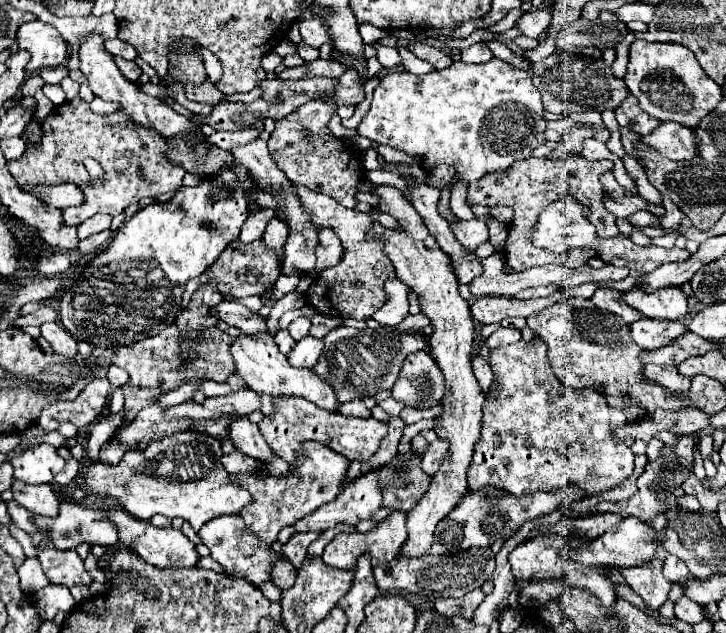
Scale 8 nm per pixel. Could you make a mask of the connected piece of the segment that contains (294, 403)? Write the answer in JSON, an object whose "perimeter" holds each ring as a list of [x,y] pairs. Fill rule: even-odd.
{"perimeter":[[[283,397],[277,401],[273,417],[263,417],[259,431],[265,437],[267,445],[287,463],[295,463],[301,455],[301,445],[305,441],[319,441],[325,447],[345,455],[349,461],[367,461],[379,449],[381,439],[387,435],[387,421],[377,419],[355,419],[343,417],[335,411],[325,411],[315,403],[309,403],[301,397]]]}

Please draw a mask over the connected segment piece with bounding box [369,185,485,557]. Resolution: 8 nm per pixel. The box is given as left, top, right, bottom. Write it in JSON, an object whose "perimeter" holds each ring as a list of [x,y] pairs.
{"perimeter":[[[375,185],[371,193],[379,197],[379,203],[373,205],[373,211],[393,215],[397,219],[397,229],[381,227],[381,223],[373,221],[373,227],[369,229],[369,243],[373,241],[383,243],[383,251],[391,259],[397,277],[421,297],[419,299],[421,311],[431,319],[431,325],[435,327],[433,335],[429,337],[429,351],[437,361],[437,365],[441,367],[447,385],[443,399],[445,411],[439,417],[441,423],[435,427],[435,431],[439,437],[451,443],[449,455],[445,457],[441,469],[433,475],[429,491],[415,505],[415,509],[407,513],[409,537],[401,547],[401,557],[421,557],[433,545],[433,533],[437,523],[445,519],[453,511],[457,501],[461,501],[467,495],[467,467],[471,463],[473,447],[481,431],[481,415],[483,415],[481,407],[485,401],[485,393],[481,391],[471,367],[471,357],[475,349],[475,325],[467,301],[457,291],[457,279],[451,273],[449,257],[439,249],[433,235],[429,235],[421,217],[403,197],[401,189],[391,185]]]}

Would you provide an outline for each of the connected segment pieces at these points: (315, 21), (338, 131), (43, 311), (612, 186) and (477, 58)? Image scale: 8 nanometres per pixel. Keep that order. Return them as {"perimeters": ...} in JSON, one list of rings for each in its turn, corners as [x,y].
{"perimeters":[[[[313,17],[313,19],[307,19],[307,21],[301,21],[301,37],[303,37],[303,43],[319,49],[323,43],[329,41],[329,35],[327,35],[327,29],[323,25],[323,19],[321,17]]],[[[339,116],[332,117],[332,120],[330,120],[328,127],[330,131],[336,136],[336,137],[354,137],[357,135],[357,129],[346,129],[341,124],[341,119]]],[[[43,305],[41,309],[37,309],[31,315],[19,317],[17,321],[13,321],[13,327],[27,327],[27,325],[43,325],[47,321],[57,321],[57,311],[49,305]]],[[[612,171],[602,175],[601,183],[603,183],[603,188],[605,189],[605,191],[607,191],[607,195],[612,198],[616,199],[626,195],[626,191],[615,180]]],[[[479,41],[479,43],[461,51],[461,61],[463,63],[487,63],[491,57],[493,57],[493,53],[487,47],[487,41]]]]}

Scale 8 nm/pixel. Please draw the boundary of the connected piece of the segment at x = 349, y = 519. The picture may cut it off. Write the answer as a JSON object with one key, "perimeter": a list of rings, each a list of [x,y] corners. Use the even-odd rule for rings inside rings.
{"perimeter":[[[373,469],[353,483],[347,485],[341,495],[331,503],[319,507],[313,515],[303,517],[295,523],[297,531],[325,531],[334,528],[338,523],[355,525],[359,521],[367,521],[373,517],[377,509],[381,509],[381,487],[379,487],[379,473],[381,469]],[[319,523],[319,529],[317,529]]]}

